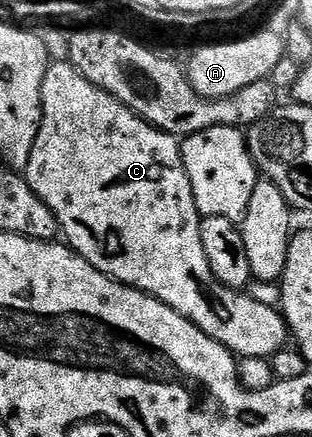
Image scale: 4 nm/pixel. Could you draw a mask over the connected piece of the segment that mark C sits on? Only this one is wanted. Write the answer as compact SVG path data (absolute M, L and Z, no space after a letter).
M67 62L49 63L43 86L40 88L42 97L42 123L38 126L38 135L32 144L30 159L24 171L26 183L40 196L40 200L51 210L58 221L58 229L65 245L69 246L88 264L92 264L101 274L107 274L115 282L122 283L123 286L130 286L134 290L143 290L146 294L151 294L153 298L158 298L168 308L175 310L180 316L188 319L200 332L212 336L224 348L228 348L230 353L239 359L244 358L268 358L271 359L279 350L283 349L288 342L288 327L286 319L282 317L277 309L274 310L266 302L257 302L254 298L249 298L249 293L241 290L233 290L230 286L225 286L212 272L208 264L208 256L204 256L204 244L200 240L200 228L202 227L202 215L196 208L196 200L192 196L192 184L188 180L188 172L182 163L182 148L179 139L172 134L165 134L163 130L158 130L152 124L148 124L136 112L132 112L123 102L116 100L108 92L104 92L92 80L84 77L80 71Z

